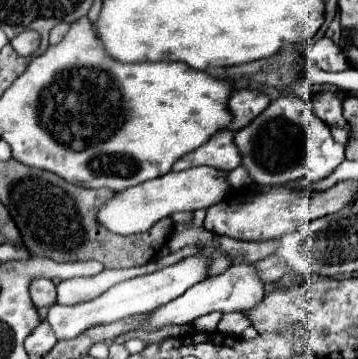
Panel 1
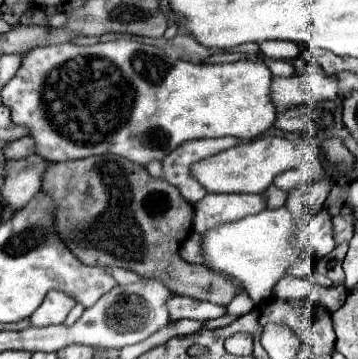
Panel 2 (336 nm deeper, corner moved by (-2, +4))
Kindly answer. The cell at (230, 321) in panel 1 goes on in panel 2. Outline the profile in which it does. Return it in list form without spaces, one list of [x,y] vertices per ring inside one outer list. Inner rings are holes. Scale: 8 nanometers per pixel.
[[[244,290],[234,296],[232,304],[228,304],[228,314],[234,314],[234,316],[244,316],[244,314],[248,314],[250,310],[254,310],[254,304],[252,304],[250,296],[248,296]]]

